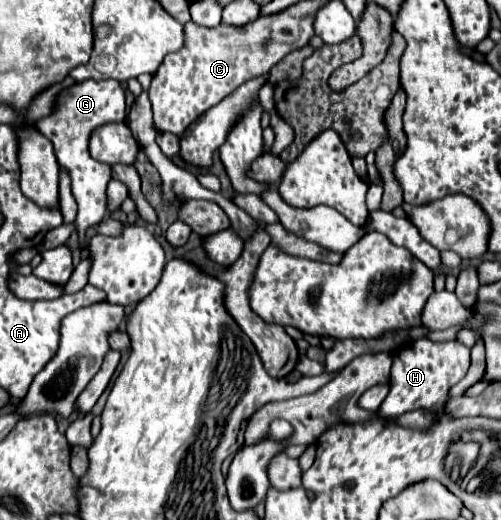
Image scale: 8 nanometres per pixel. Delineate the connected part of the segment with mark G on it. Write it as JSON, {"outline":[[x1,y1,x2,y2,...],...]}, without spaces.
{"outline":[[106,79,106,81,80,81,72,87,66,87,60,91,60,95,54,101,54,111,42,119,36,121,38,131,48,137,54,145,54,153,58,163,68,171,72,181,72,193,78,201,78,217,76,217,76,231,84,235,84,231,100,223,108,209,108,197,106,197,106,185,110,181,110,165,98,163,90,155,90,137,96,127,124,121,126,117,126,103,124,103,124,91,118,81]]}

